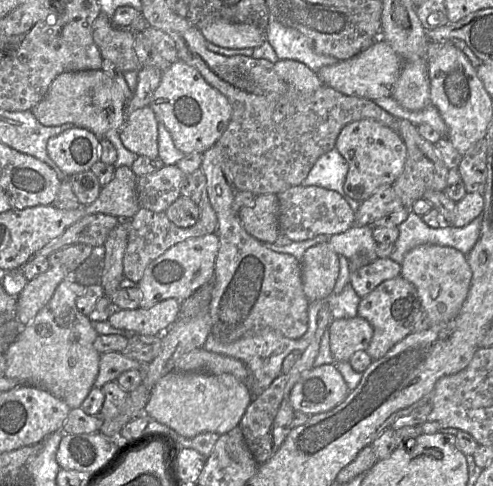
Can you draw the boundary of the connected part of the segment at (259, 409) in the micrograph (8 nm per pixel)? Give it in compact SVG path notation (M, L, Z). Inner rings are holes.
M325 303L320 309L317 318L317 331L315 337L288 373L281 373L259 395L253 399L246 409L239 427L244 440L255 461L260 465L267 462L280 448L292 430L291 421L294 409L290 403L290 393L301 376L313 368L313 363L319 351L319 343L323 333L328 329L333 318L329 306Z

